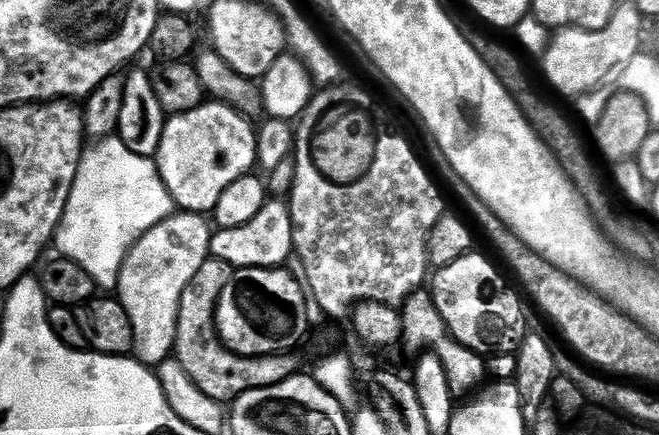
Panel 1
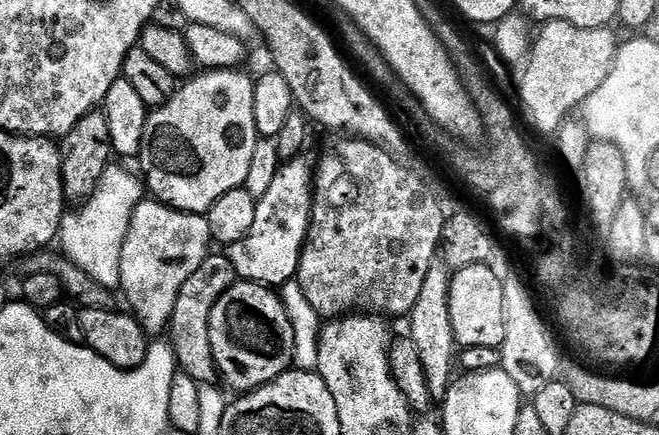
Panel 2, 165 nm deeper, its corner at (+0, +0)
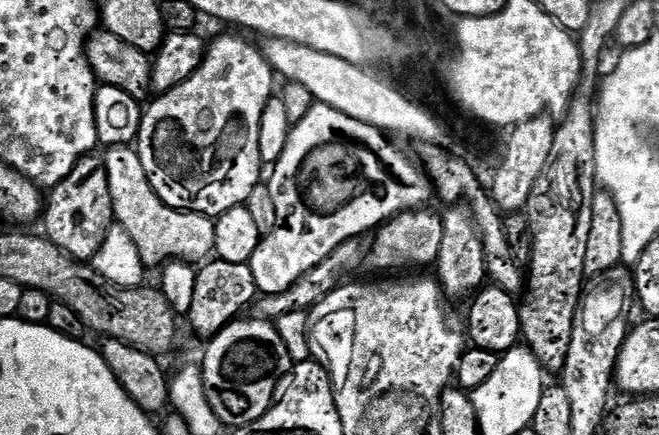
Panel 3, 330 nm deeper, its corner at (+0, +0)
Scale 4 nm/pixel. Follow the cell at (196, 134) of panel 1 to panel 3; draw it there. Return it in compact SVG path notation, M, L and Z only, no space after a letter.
M224 36L216 45L207 49L198 70L186 82L174 90L155 97L156 101L144 112L140 120L141 105L130 94L109 84L100 84L96 89L94 118L96 138L104 146L128 146L136 136L134 147L140 156L142 170L146 170L150 186L166 202L166 206L180 212L197 212L203 216L218 217L226 210L244 206L251 191L262 182L259 156L259 123L263 110L274 96L272 90L274 73L263 51L236 36Z

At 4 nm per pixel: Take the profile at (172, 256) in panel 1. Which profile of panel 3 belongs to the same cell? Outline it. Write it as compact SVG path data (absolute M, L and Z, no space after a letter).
M112 146L107 152L108 156L103 157L103 162L110 182L114 220L126 230L126 234L130 234L141 262L145 266L163 266L169 262L207 261L214 252L215 219L197 212L180 212L166 206L166 202L162 202L162 198L158 198L158 194L150 186L135 147Z

